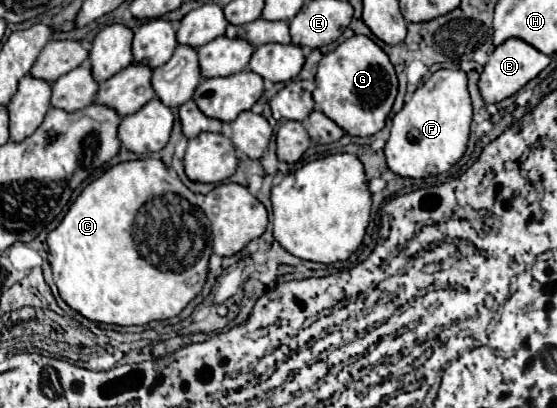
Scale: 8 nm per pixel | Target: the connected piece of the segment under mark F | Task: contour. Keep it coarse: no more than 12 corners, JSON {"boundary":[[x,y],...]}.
{"boundary":[[435,71],[393,117],[387,167],[429,177],[469,141],[467,75]]}

